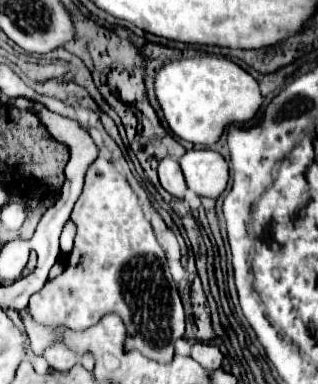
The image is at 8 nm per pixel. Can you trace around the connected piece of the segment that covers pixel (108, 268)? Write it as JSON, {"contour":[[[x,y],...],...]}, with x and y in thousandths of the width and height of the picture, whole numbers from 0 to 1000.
{"contour":[[[318,404],[286,424],[267,461],[261,503],[230,539],[223,570],[242,586],[230,654],[204,674],[204,706],[173,727],[154,727],[142,747],[94,776],[88,797],[97,799],[104,826],[142,846],[274,857],[299,846],[324,820],[368,815],[399,857],[399,909],[431,909],[481,940],[531,945],[544,935],[550,888],[582,867],[575,794],[538,727],[519,659],[481,612],[475,581],[456,570],[431,508],[406,487],[393,456],[362,435],[343,404]]]}

